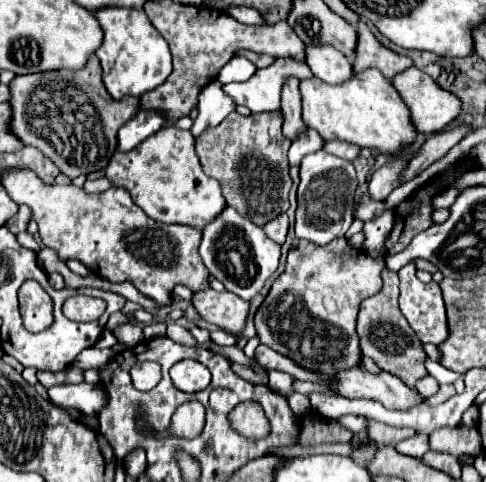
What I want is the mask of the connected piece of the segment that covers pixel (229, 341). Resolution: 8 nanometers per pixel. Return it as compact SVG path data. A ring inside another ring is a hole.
M217 329L217 331L211 333L211 341L215 341L217 345L235 345L237 343L237 339L231 333L221 331L221 329Z

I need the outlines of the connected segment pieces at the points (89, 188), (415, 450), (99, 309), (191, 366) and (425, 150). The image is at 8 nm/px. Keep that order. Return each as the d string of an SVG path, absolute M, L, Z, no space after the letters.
M97 179L97 181L85 181L85 185L83 185L83 189L87 191L87 193L101 193L101 191L107 191L111 187L111 181L109 179Z
M415 433L413 437L409 439L403 439L401 443L395 445L399 453L403 455L413 455L413 457L421 457L429 451L429 435L421 435L421 433Z
M75 295L63 305L63 313L71 321L95 321L105 311L105 301L97 297Z
M184 359L174 364L170 370L171 381L177 389L185 391L185 393L195 393L201 391L209 385L211 381L211 373L207 367L203 367L203 363L193 359Z
M457 127L453 131L443 131L439 135L433 135L431 139L425 141L425 145L419 149L419 153L409 159L407 167L401 171L401 183L417 177L423 169L427 169L433 161L441 159L443 155L447 155L447 151L457 145L463 137L467 135L467 129L465 127Z

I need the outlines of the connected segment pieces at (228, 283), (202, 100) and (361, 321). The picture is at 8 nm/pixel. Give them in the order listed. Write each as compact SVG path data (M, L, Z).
M227 207L213 223L209 223L203 229L199 253L209 273L215 279L219 279L227 287L227 291L249 301L263 289L265 281L277 271L281 247L275 241L271 241L259 225L241 217L233 207Z
M211 81L199 95L199 115L191 127L191 135L197 139L207 125L219 125L231 111L235 111L235 103L221 91L219 81Z
M387 267L381 273L383 277L383 289L379 297L369 297L361 303L359 319L357 319L357 333L361 339L361 353L369 355L379 369L389 371L393 375L399 375L407 385L415 385L419 377L427 375L425 359L427 353L423 349L423 343L419 343L419 337L415 331L411 331L411 325L407 323L405 315L397 307L397 273L387 271Z

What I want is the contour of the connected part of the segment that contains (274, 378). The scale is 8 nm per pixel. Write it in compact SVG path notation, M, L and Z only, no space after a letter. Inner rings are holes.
M273 369L269 371L269 387L271 387L273 391L279 391L281 395L289 397L289 395L295 393L293 383L295 383L295 379L291 379L289 375L279 373L279 371L273 371Z

